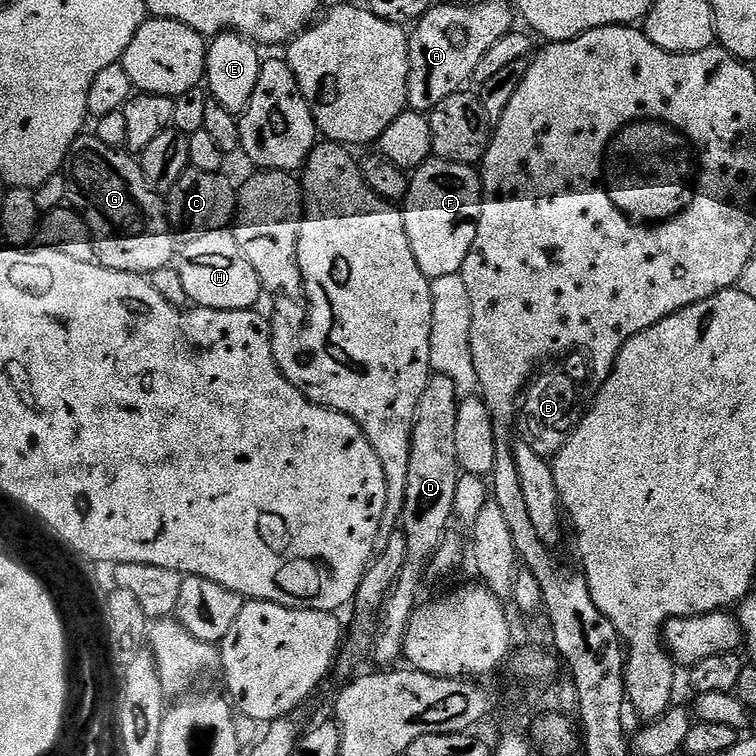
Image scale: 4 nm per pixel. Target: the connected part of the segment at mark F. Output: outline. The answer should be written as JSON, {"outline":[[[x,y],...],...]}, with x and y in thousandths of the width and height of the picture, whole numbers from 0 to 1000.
{"outline":[[[571,209],[544,229],[540,259],[532,266],[537,315],[542,315],[542,331],[548,331],[553,357],[558,357],[558,362],[563,362],[567,370],[590,368],[590,362],[607,360],[608,353],[616,347],[616,336],[622,336],[630,319],[630,292],[635,288],[636,263],[636,229],[618,217],[602,217]]]}

